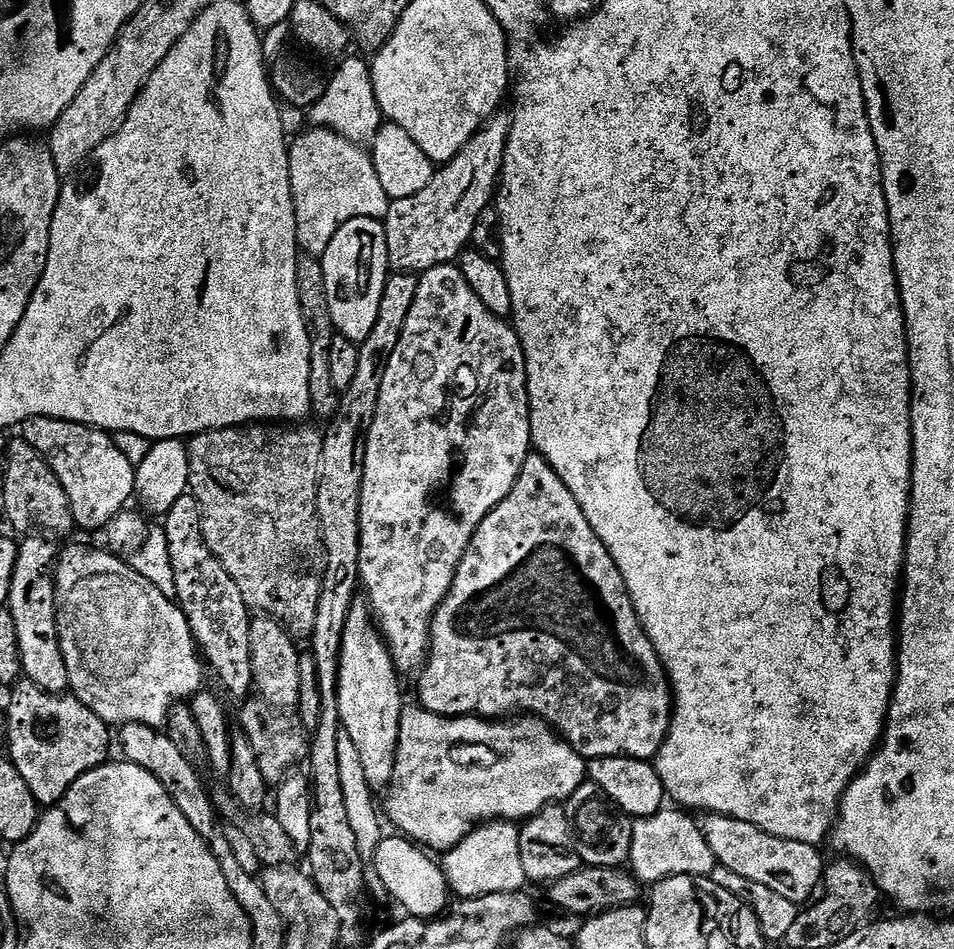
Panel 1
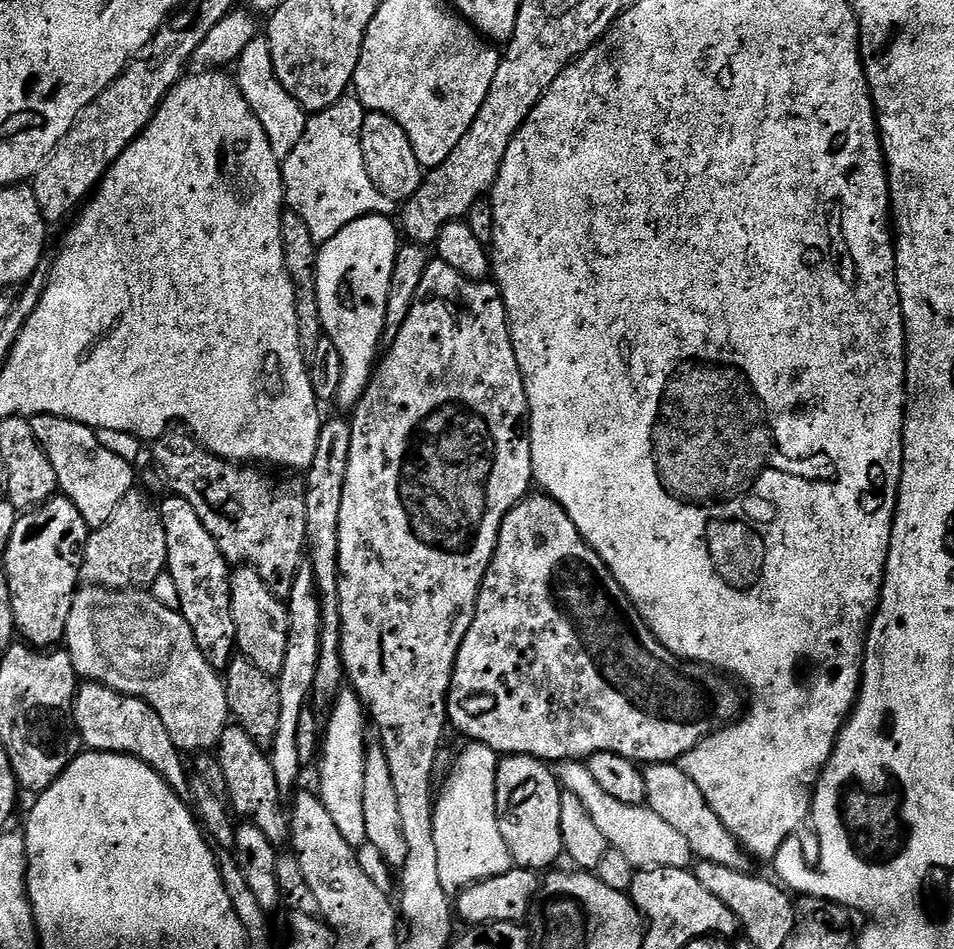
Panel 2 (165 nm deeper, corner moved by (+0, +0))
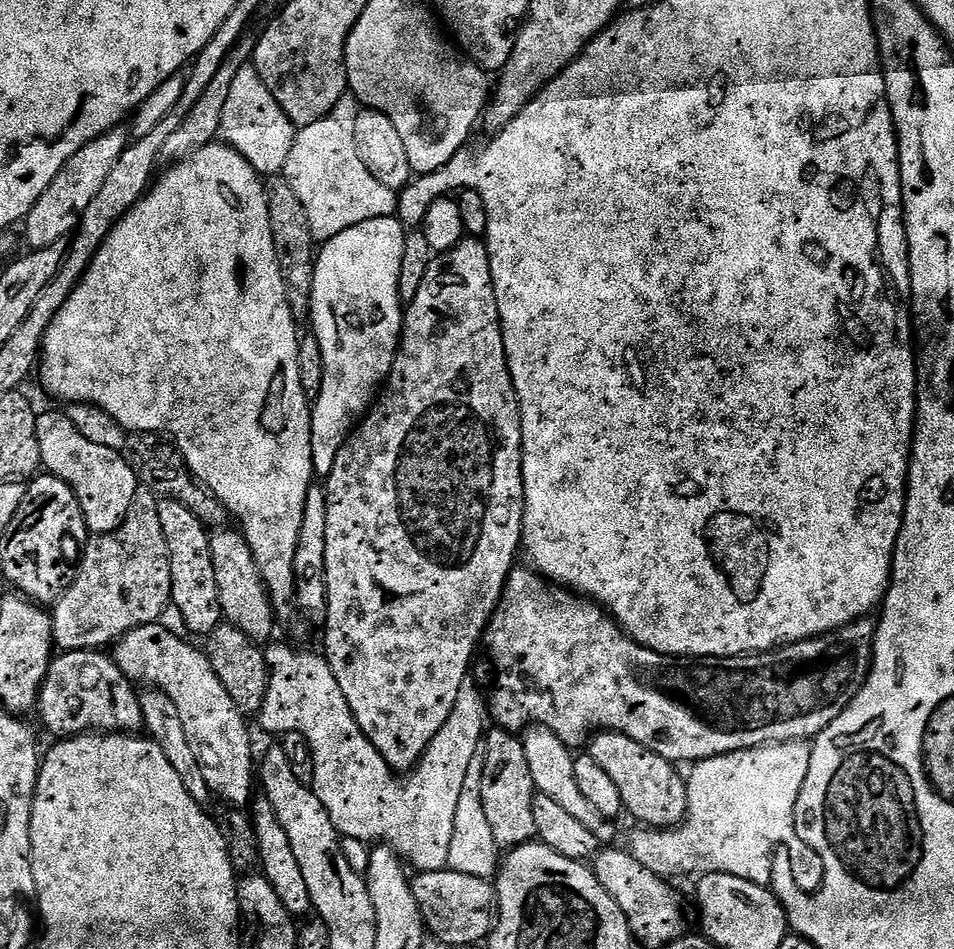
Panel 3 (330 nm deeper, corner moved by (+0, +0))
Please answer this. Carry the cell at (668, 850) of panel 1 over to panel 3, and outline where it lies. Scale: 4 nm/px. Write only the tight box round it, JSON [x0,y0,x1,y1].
[523,727,616,842]

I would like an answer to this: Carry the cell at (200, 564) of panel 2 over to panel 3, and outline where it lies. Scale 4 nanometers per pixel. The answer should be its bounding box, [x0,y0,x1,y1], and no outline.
[158,499,224,638]

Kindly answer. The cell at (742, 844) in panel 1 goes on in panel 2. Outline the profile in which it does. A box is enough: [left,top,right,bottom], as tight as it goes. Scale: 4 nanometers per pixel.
[643,763,749,872]

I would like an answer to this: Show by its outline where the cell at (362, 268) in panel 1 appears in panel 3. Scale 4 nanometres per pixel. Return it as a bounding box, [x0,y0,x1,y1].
[310,216,406,478]

